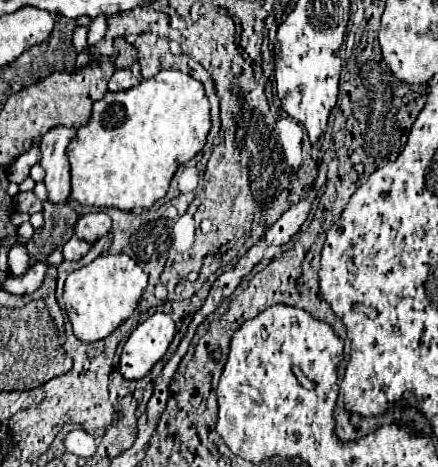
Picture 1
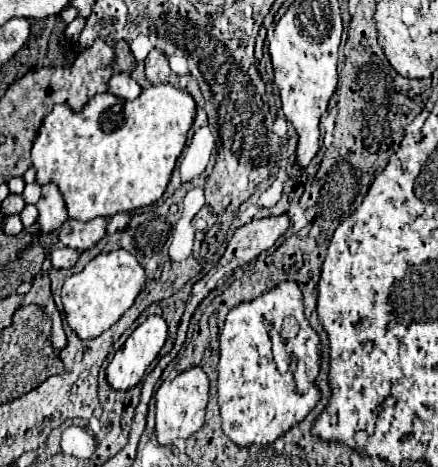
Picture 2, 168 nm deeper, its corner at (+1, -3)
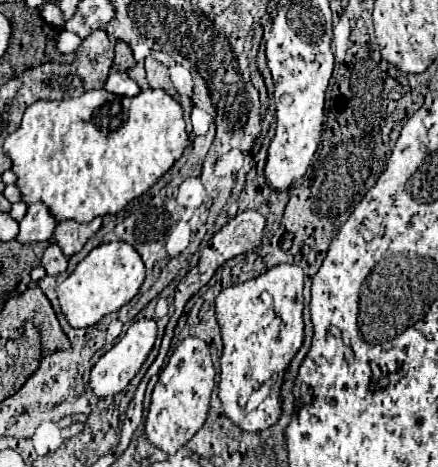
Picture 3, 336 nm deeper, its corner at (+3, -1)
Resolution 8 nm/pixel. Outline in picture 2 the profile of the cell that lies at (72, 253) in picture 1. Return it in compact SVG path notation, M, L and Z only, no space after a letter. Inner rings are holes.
M56 246L50 254L54 268L72 268L78 262L78 258L80 258L80 252L66 246Z

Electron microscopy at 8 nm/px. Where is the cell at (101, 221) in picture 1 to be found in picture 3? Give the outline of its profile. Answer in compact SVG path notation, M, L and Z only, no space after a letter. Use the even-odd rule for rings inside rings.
M94 218L92 222L86 222L86 224L80 224L74 220L62 220L56 224L54 240L66 256L72 256L80 252L86 240L98 232L100 224L102 224L102 218Z

